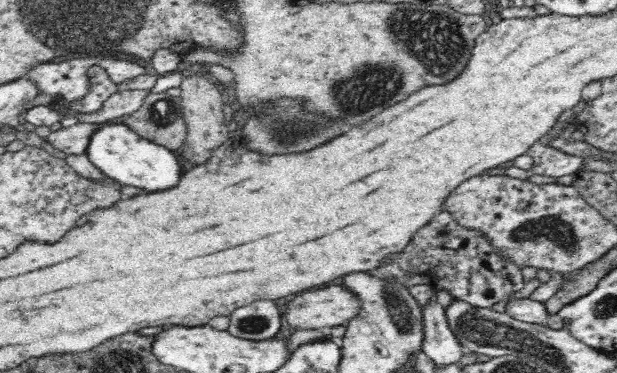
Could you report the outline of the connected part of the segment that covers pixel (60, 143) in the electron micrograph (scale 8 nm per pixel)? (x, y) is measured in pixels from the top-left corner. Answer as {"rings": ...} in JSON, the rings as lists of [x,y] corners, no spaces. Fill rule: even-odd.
{"rings":[[[79,122],[51,132],[46,140],[67,156],[84,155],[87,153],[92,134],[102,126],[102,123]]]}

